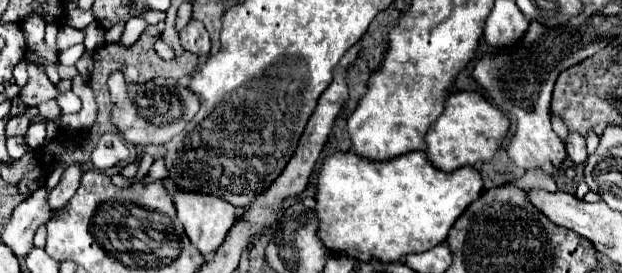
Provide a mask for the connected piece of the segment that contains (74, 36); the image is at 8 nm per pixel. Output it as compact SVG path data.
M67 25L59 28L59 34L57 34L57 50L59 50L59 52L63 52L63 50L67 50L69 46L79 44L79 42L83 42L83 32L79 32L79 30L75 30L75 28L69 28Z

